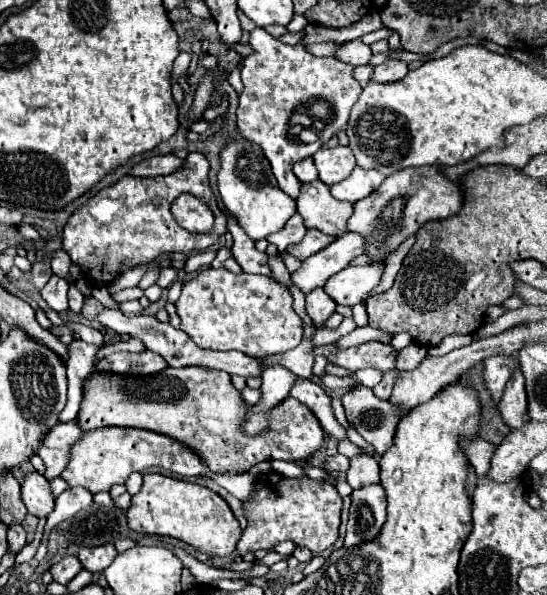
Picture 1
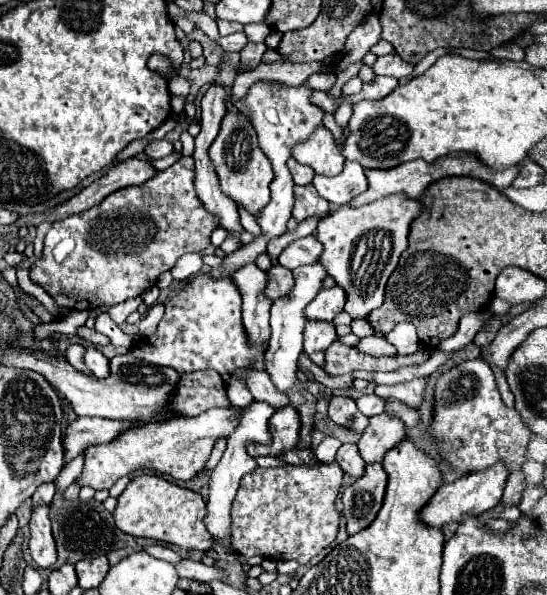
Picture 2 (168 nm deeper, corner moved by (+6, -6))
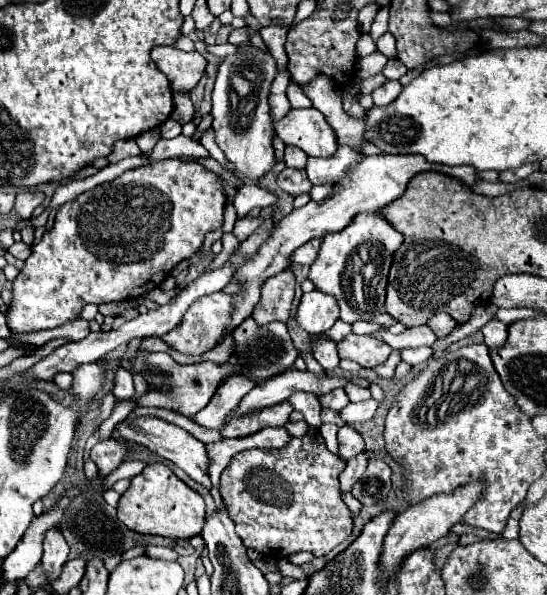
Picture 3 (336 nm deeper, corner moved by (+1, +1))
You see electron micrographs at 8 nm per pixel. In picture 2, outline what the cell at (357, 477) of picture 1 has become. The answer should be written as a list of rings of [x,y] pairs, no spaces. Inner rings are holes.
[[[342,444],[336,452],[336,462],[352,478],[360,478],[364,474],[364,460],[360,458],[356,444]]]

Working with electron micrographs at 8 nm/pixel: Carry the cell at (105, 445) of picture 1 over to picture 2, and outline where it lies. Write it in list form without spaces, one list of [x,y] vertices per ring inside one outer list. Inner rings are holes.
[[[212,408],[196,418],[172,418],[164,422],[150,422],[134,426],[120,434],[114,442],[90,446],[86,450],[84,470],[78,476],[80,486],[92,486],[94,490],[108,490],[118,478],[128,476],[136,470],[156,470],[176,480],[190,480],[204,470],[204,464],[214,448],[216,438],[232,434],[236,422],[240,422],[244,408]]]

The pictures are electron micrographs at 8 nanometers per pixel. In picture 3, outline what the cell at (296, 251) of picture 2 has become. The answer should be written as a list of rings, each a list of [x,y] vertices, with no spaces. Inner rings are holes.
[[[311,239],[307,241],[305,245],[301,245],[291,257],[293,257],[293,263],[299,263],[299,265],[311,265],[319,253],[319,247],[321,247],[321,239]]]

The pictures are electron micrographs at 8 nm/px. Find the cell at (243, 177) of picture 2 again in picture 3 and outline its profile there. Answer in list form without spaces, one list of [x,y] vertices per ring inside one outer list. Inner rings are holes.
[[[251,43],[241,47],[243,53],[231,55],[221,63],[215,79],[213,109],[211,109],[213,131],[215,131],[215,143],[225,153],[227,161],[239,173],[243,173],[247,179],[259,185],[259,181],[275,167],[275,153],[271,145],[273,129],[271,129],[267,95],[277,71],[271,53],[263,53],[255,49]]]

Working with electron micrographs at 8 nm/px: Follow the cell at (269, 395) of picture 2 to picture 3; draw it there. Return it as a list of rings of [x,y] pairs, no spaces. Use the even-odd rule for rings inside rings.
[[[295,391],[295,393],[289,397],[289,403],[291,403],[297,411],[303,411],[305,421],[307,421],[311,427],[319,427],[319,425],[321,425],[321,419],[319,419],[321,405],[319,405],[317,401],[319,401],[317,395],[305,393],[305,391]]]

